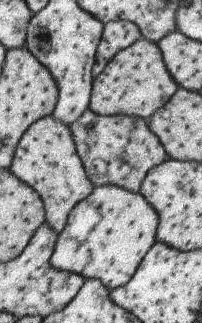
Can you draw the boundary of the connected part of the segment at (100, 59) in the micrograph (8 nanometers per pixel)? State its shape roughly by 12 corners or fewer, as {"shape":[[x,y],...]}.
{"shape":[[127,20],[103,25],[92,71],[108,61],[143,36]]}

